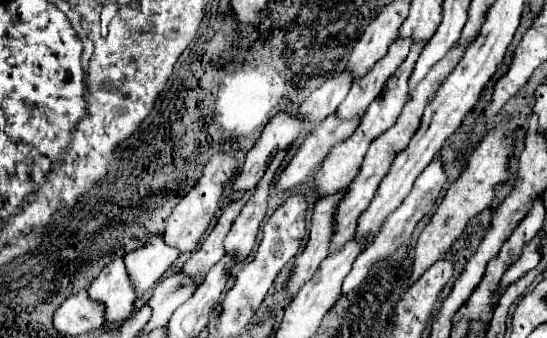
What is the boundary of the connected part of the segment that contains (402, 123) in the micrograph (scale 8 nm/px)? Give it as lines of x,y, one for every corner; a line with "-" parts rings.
455,44
453,50
449,50
449,54
445,54
445,58
441,58
441,62
433,64
431,70
429,70
429,74
427,74
427,76
415,86
415,90
411,92
411,98
409,98
409,102
405,104
405,108
403,108
401,116
397,118
397,122
395,122
389,130
385,130
385,134
381,134
381,138
375,138
375,140
371,142
371,146
369,146
369,150
367,150
367,154
365,154
365,160
363,160
363,164
361,164
361,170
359,170
357,178
353,180
353,184
349,186
349,190
347,190
347,194
345,194
345,198
343,198
337,214
335,214
337,230
335,230
335,236
333,236
333,240
331,240
331,250
341,248
349,238
355,236
357,222
359,222
359,214
363,214
363,212
367,210
369,202
373,200
373,196
375,196
375,192
377,192
379,182
381,182
381,180
385,178
385,174
389,172
395,156
397,156
401,150
405,150
405,146
409,144
409,140
411,140
413,134
417,132
417,126
421,124
421,114
423,114
425,106
427,106
429,100
433,98
435,90
443,84
443,78
449,76
449,74
453,72
453,68
459,64
459,60
463,58
463,54
465,54
465,50
461,50
461,44

